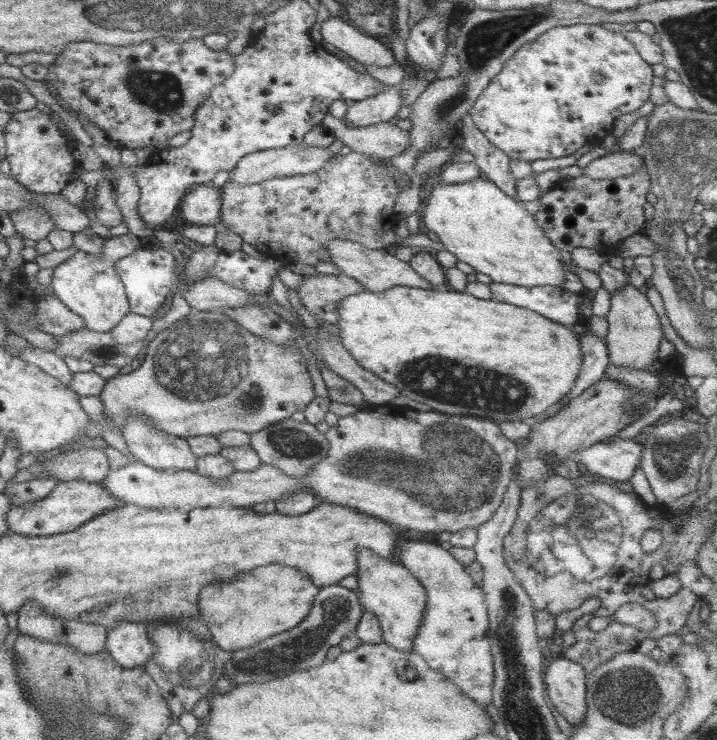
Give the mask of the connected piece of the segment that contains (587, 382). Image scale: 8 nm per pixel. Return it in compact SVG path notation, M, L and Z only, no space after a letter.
M586 332L580 341L580 352L582 352L582 363L580 364L579 375L576 379L574 388L569 392L561 402L557 402L544 415L535 420L544 420L552 418L551 416L562 409L571 399L580 396L584 390L596 384L606 376L606 367L609 363L609 354L606 350L606 341L598 338L594 333Z

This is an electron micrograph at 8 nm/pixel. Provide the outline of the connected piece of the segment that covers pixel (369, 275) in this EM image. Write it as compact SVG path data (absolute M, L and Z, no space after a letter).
M333 238L325 244L329 252L330 263L339 268L346 276L360 282L364 290L369 292L384 292L393 287L411 287L422 289L434 289L428 284L407 262L398 259L395 255L388 253L385 249L369 248L356 241L343 238Z

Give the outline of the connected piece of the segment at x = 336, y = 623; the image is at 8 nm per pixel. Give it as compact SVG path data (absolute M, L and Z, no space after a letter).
M337 584L321 587L310 612L298 626L266 637L250 648L231 651L232 658L224 663L223 675L229 676L234 686L238 686L249 682L268 682L292 671L320 666L327 658L329 648L339 646L343 638L356 636L355 632L363 611L359 593Z

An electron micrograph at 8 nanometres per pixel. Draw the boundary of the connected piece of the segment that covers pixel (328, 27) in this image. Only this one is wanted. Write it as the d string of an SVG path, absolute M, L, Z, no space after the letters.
M331 16L320 28L323 40L361 64L390 66L395 63L392 50L379 38L362 32L345 18Z

